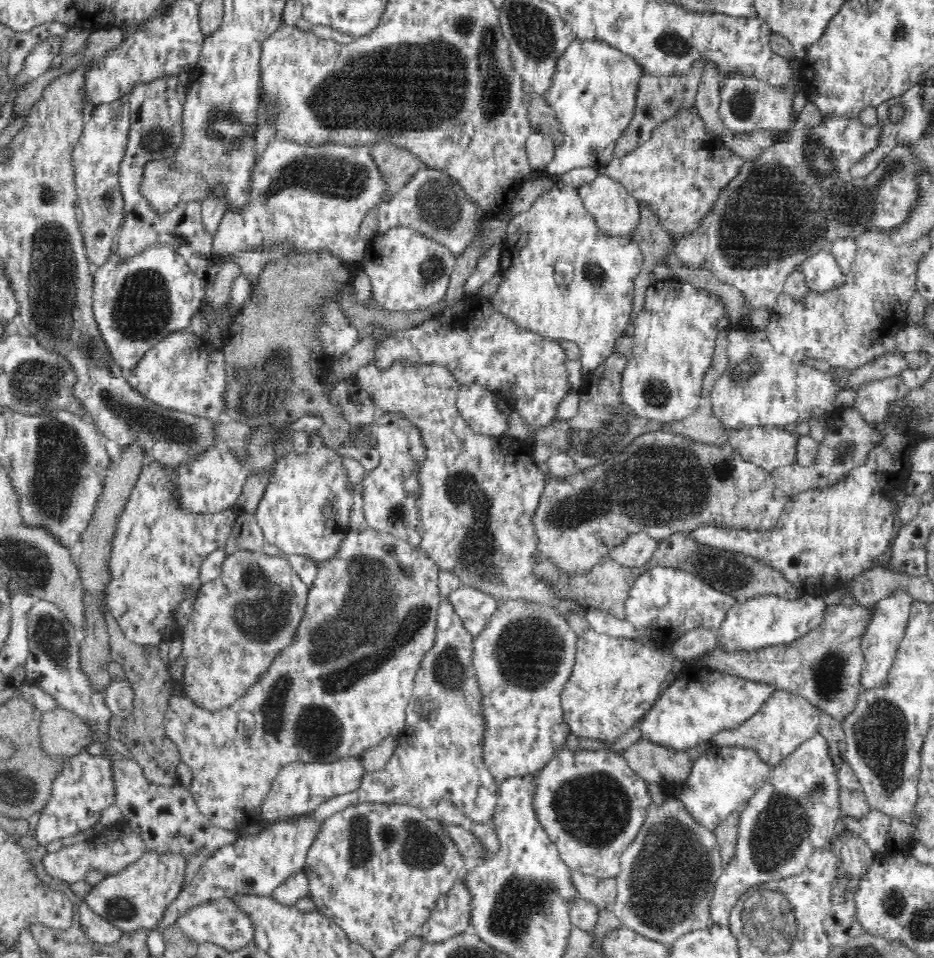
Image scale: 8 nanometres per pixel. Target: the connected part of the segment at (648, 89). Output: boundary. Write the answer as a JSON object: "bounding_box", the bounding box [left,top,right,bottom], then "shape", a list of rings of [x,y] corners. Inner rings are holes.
{"bounding_box":[613,56,705,158],"shape":[[[700,56],[700,60],[696,60],[694,64],[690,65],[688,72],[682,73],[680,76],[643,75],[638,82],[633,117],[630,119],[630,124],[622,132],[622,136],[616,140],[613,158],[620,158],[628,154],[642,142],[648,140],[652,136],[652,130],[660,124],[661,120],[672,116],[681,105],[687,106],[687,108],[695,106],[697,91],[704,70],[705,58]]]}

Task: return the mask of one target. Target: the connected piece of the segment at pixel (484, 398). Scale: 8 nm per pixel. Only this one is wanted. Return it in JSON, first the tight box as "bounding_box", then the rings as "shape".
{"bounding_box":[456,384,506,438],"shape":[[[477,384],[462,385],[456,402],[459,413],[476,433],[501,438],[506,430],[505,416],[495,407],[496,394]]]}

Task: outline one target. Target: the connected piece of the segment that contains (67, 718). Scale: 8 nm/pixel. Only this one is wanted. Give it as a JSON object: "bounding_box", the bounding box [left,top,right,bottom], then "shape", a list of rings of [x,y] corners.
{"bounding_box":[40,707,92,757],"shape":[[[57,707],[42,712],[40,746],[48,756],[72,757],[92,744],[91,728],[69,710]]]}

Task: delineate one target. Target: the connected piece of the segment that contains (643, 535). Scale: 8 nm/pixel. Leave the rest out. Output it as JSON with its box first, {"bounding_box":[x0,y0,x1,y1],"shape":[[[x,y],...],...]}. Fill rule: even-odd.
{"bounding_box":[609,528,659,567],"shape":[[[642,528],[616,546],[609,557],[624,567],[641,567],[650,562],[656,548],[659,548],[659,542]]]}

